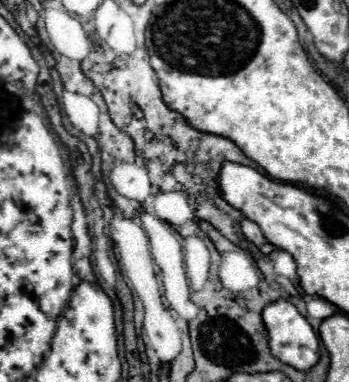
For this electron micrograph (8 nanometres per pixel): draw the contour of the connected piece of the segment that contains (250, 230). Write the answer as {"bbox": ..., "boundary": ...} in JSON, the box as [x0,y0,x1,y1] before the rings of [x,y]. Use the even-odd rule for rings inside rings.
{"bbox":[242,219,276,255],"boundary":[[[242,219],[242,233],[246,235],[248,241],[252,241],[252,243],[254,243],[262,253],[266,253],[266,255],[276,249],[272,243],[266,241],[264,233],[260,231],[260,227],[258,227],[254,221],[250,221],[250,219]]]}

